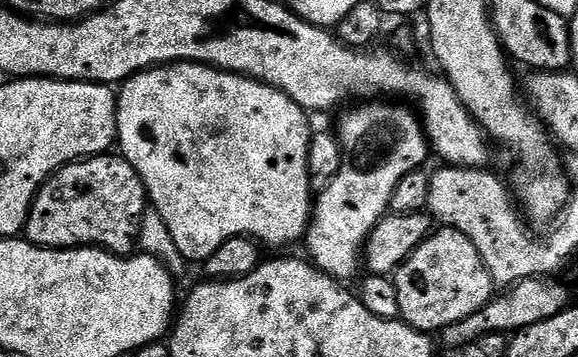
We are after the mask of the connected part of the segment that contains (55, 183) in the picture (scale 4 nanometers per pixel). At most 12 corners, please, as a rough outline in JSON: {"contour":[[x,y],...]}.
{"contour":[[117,153],[37,190],[34,247],[138,250],[145,186]]}

